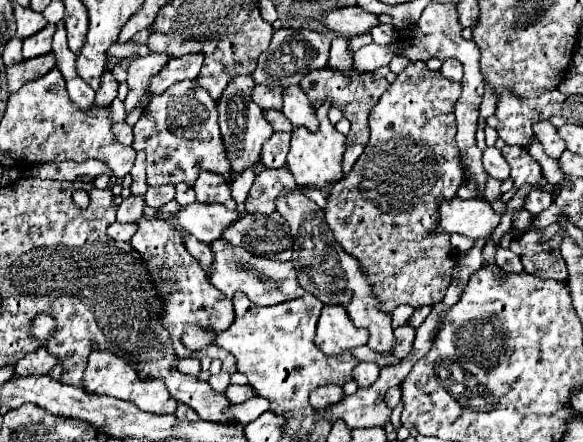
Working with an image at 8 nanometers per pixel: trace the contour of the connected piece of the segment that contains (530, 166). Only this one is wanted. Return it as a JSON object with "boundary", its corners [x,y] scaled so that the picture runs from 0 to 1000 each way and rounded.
{"boundary":[[[866,328],[859,346],[870,360],[870,369],[877,373],[877,405],[880,405],[883,423],[925,414],[925,405],[931,400],[928,373],[897,333]]]}

